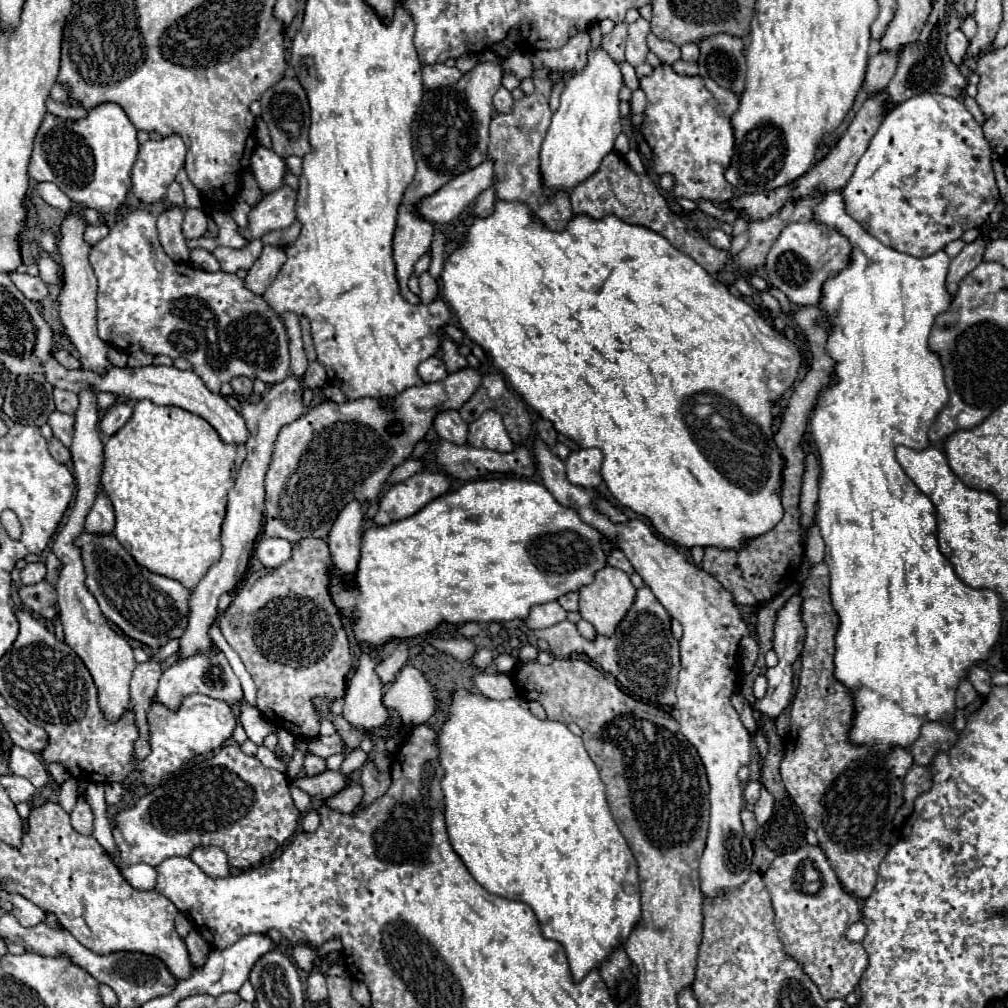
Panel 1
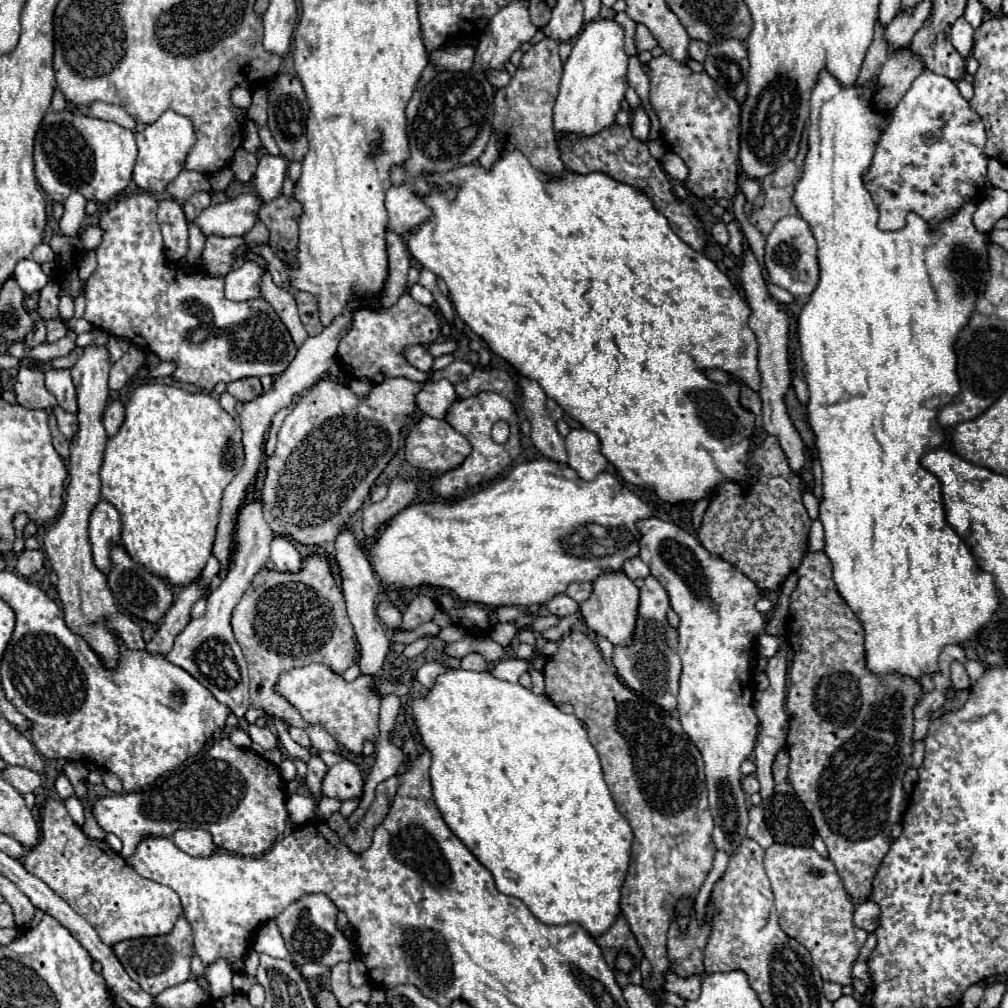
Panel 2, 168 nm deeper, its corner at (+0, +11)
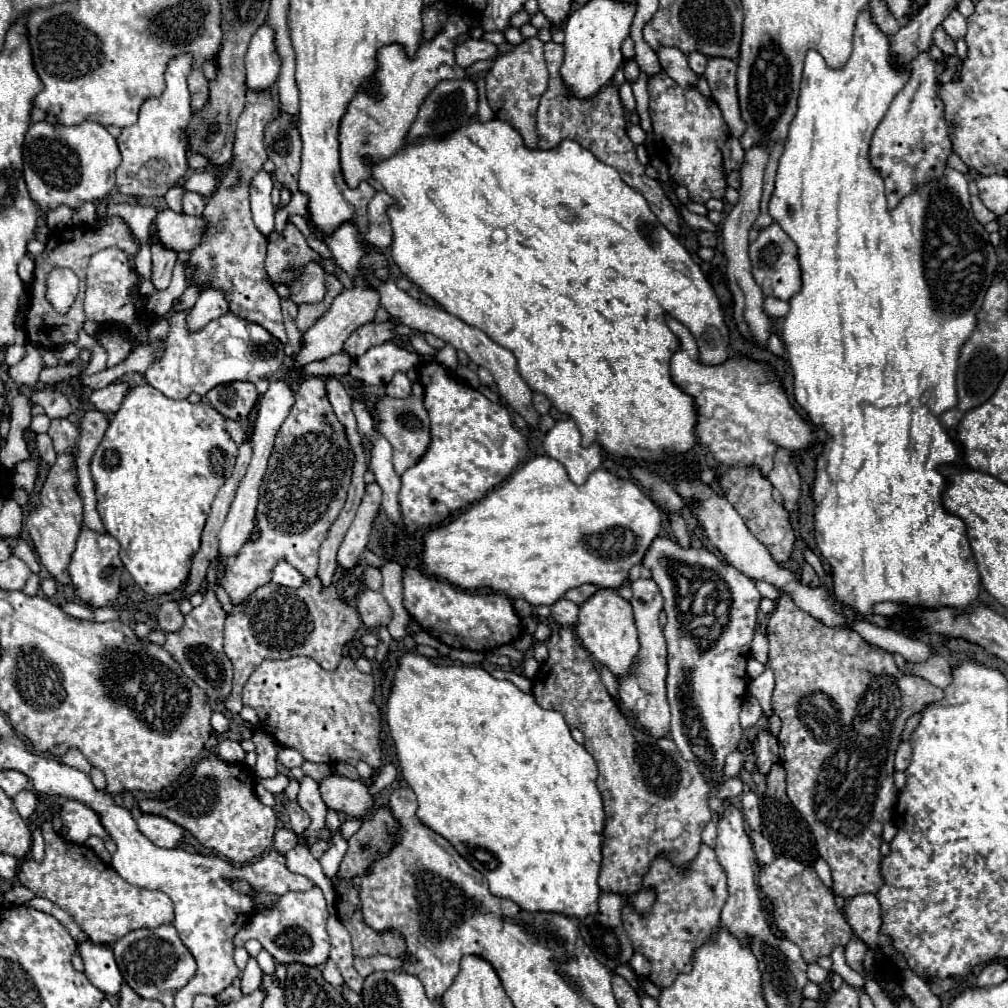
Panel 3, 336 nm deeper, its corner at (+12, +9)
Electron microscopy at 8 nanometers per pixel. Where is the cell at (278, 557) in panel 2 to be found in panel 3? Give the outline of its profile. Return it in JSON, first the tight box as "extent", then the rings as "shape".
{"extent":[273,561,305,587],"shape":[[[277,561],[275,569],[273,569],[273,583],[277,585],[285,585],[285,587],[301,587],[305,581],[305,577],[287,561]]]}

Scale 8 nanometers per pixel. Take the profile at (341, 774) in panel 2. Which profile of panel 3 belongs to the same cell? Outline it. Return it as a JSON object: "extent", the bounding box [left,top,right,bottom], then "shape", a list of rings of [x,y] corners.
{"extent":[319,773,373,817],"shape":[[[333,773],[319,783],[319,791],[329,809],[347,817],[363,817],[373,809],[373,797],[361,781]]]}

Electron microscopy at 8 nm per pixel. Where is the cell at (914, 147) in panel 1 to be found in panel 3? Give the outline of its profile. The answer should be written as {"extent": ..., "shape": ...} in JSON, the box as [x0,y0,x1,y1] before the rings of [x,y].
{"extent":[869,53,953,211],"shape":[[[921,53],[913,59],[909,81],[893,99],[885,119],[873,135],[869,157],[873,159],[873,167],[881,171],[881,179],[885,179],[889,211],[893,211],[917,183],[929,183],[929,179],[945,175],[947,159],[953,153],[953,123],[945,119],[945,103],[941,103],[937,87],[937,63],[929,53]]]}

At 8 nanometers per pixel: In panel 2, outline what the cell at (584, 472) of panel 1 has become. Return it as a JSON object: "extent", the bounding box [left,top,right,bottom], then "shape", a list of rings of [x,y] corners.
{"extent":[565,429,607,481],"shape":[[[571,429],[565,437],[567,465],[573,467],[581,479],[593,481],[607,467],[607,459],[599,451],[599,439],[587,429]]]}

